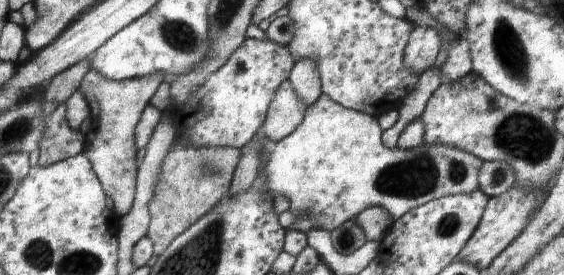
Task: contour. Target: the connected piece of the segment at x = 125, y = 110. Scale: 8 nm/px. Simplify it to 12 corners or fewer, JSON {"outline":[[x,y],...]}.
{"outline":[[164,74],[79,87],[90,108],[85,151],[115,210],[136,185],[134,127]]}

